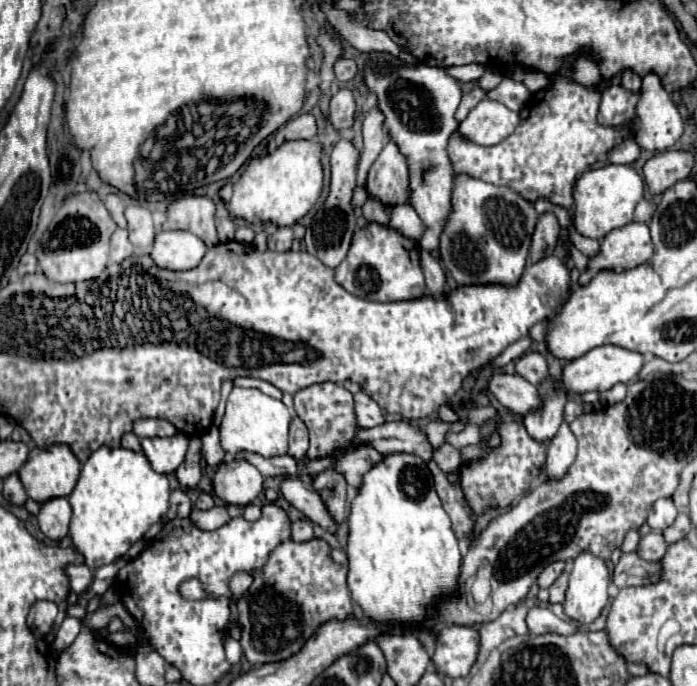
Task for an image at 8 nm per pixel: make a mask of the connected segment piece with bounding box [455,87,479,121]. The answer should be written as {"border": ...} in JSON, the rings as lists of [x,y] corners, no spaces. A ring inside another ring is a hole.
{"border":[[[479,87],[471,89],[471,91],[461,99],[459,109],[457,109],[457,113],[455,113],[455,119],[457,119],[457,121],[463,121],[463,119],[467,117],[467,113],[469,113],[477,103],[479,103]]]}

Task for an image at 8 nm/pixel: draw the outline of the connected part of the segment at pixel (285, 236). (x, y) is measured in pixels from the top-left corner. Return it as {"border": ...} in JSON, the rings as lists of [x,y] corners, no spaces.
{"border":[[[281,227],[269,237],[269,249],[271,251],[289,251],[291,241],[293,241],[293,231],[289,227]]]}

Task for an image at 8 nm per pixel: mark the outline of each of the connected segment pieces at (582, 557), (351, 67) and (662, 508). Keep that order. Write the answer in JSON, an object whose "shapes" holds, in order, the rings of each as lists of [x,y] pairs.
{"shapes":[[[[583,551],[573,559],[573,569],[569,575],[567,599],[563,603],[567,617],[579,623],[591,623],[599,617],[601,609],[609,601],[609,567],[607,563]]],[[[339,57],[337,63],[335,63],[335,77],[337,81],[351,81],[355,75],[357,75],[359,67],[357,67],[357,61],[355,59],[345,59],[345,57]]],[[[657,499],[649,511],[647,525],[655,531],[665,531],[677,517],[677,509],[673,505],[673,499]]]]}

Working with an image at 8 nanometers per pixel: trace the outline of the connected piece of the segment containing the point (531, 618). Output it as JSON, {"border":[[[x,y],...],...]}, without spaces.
{"border":[[[533,607],[527,615],[529,631],[535,635],[543,633],[555,633],[555,635],[573,635],[577,631],[575,625],[555,617],[549,607]]]}

